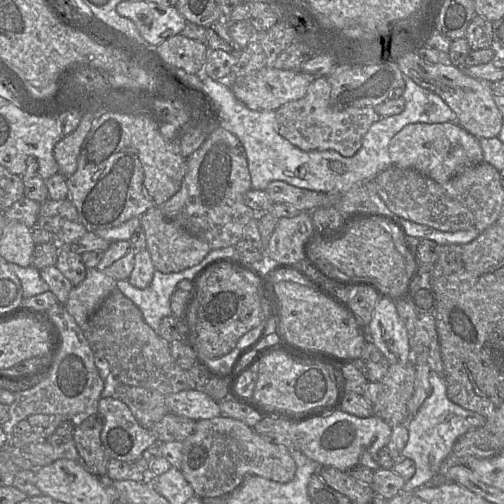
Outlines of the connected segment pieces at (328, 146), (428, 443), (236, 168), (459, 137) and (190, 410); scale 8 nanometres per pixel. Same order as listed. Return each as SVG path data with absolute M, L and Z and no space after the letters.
M316 77L303 98L290 101L276 110L279 134L303 151L334 150L344 157L351 157L361 148L363 137L371 125L381 117L376 109L370 106L344 110L334 109L330 104L330 93L331 86L327 77Z
M431 370L428 380L432 392L407 423L408 441L400 456L415 463L415 473L405 482L402 493L413 493L430 483L438 474L441 463L449 455L458 438L469 430L482 427L486 422L482 415L465 410L448 398L443 375Z
M222 127L214 128L205 142L201 145L201 147L196 150L191 156L187 158L187 171L182 180L182 184L178 192L173 195L167 202L165 202L160 208L162 213L169 218L180 224L185 230L187 230L190 234L200 238L201 240L208 243L211 250L226 248L230 246L235 246L243 237L243 231L245 226L249 223L249 221L253 218L256 218L256 212L252 210L250 207L246 206L244 203L244 195L252 188L251 185L251 177L248 169L247 158L245 154L245 150L238 140L238 138L227 131Z
M456 122L412 123L404 126L389 143L392 165L415 169L438 183L445 183L464 168L483 162L479 139Z
M188 389L167 395L165 404L169 413L195 422L221 416L219 402L200 390Z

